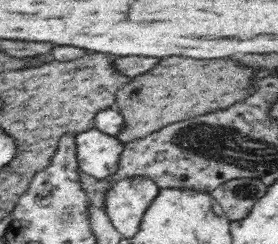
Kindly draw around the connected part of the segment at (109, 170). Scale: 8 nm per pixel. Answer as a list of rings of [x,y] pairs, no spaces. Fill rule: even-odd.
[[[92,129],[76,135],[75,142],[81,174],[98,180],[116,176],[125,146],[117,136]]]

